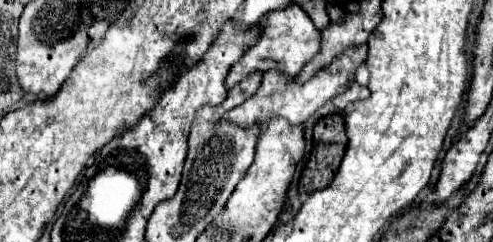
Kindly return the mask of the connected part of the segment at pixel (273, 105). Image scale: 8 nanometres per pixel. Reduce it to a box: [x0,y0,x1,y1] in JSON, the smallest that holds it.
[222,44,368,128]

